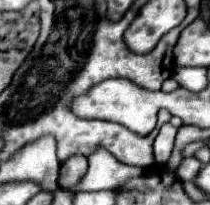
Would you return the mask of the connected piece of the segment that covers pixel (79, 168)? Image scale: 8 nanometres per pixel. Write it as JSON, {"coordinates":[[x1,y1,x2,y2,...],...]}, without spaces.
{"coordinates":[[73,156,61,166,61,176,59,176,59,186,71,188,77,186,87,172,87,158,85,156]]}

